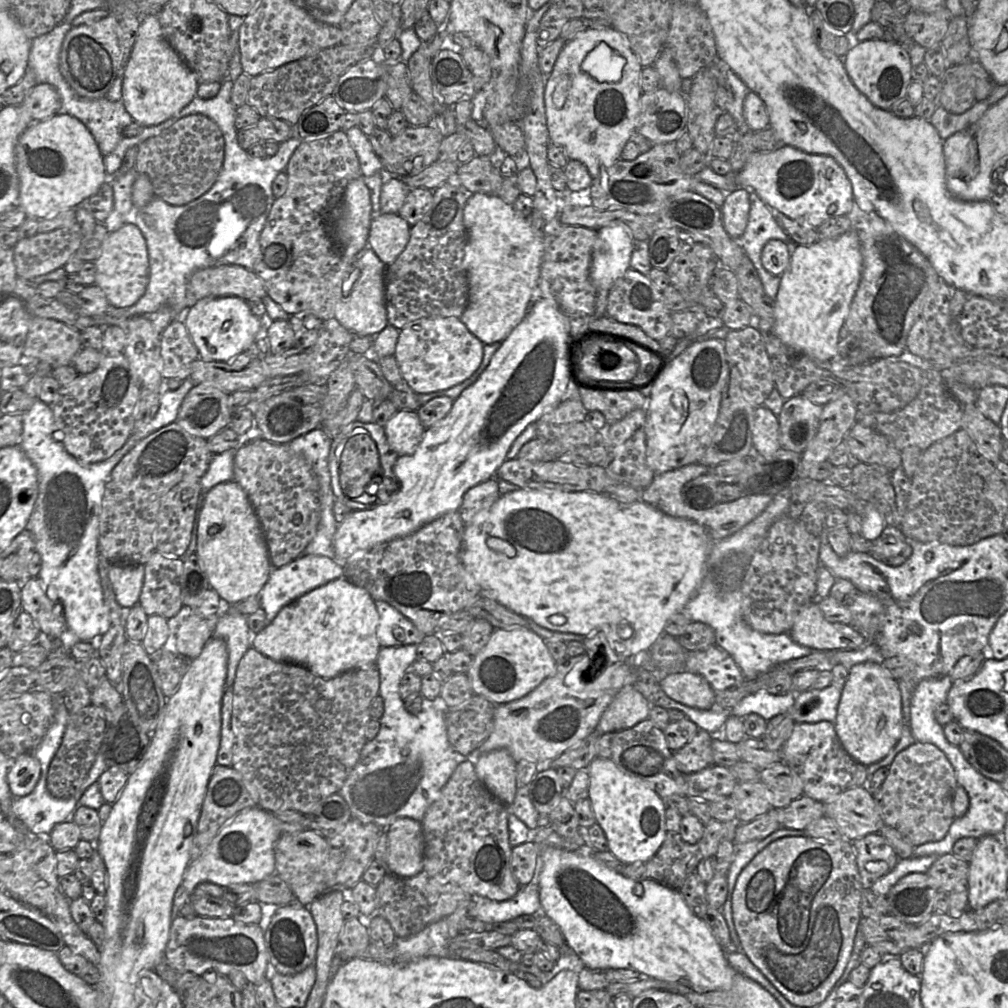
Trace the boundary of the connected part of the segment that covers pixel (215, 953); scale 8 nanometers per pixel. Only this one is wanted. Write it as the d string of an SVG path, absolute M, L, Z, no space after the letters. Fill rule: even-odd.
M178 915L172 920L164 960L178 972L189 971L199 976L209 971L215 971L222 975L228 975L232 971L239 971L249 983L257 985L266 977L268 965L264 930L258 924L244 924L234 920L232 917L210 918L197 915L192 918L186 918Z

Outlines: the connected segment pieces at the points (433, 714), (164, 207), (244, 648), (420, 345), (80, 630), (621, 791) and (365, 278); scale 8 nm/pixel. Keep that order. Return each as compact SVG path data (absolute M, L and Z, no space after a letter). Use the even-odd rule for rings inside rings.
M416 644L381 647L376 659L380 673L379 696L384 700L384 714L379 720L380 731L373 740L366 742L358 762L338 792L349 805L353 818L363 823L374 823L384 830L399 818L422 822L428 809L440 798L442 789L458 765L472 758L455 751L448 740L445 714L449 708L443 699L438 699L436 704L427 705L417 715L412 715L405 709L399 686L402 677L416 660Z
M237 44L229 63L227 78L221 83L218 94L211 99L201 99L196 96L178 114L166 121L149 127L143 127L139 135L145 140L159 135L163 130L172 126L180 118L191 114L202 114L214 121L220 128L224 141L224 161L222 169L212 187L199 198L182 206L172 206L158 197L154 197L146 206L140 209L132 209L132 217L128 217L128 223L134 223L142 232L148 250L149 259L149 281L144 295L132 306L126 308L109 308L105 314L118 319L129 319L135 316L150 316L163 306L169 306L174 316L182 318L188 309L186 299L187 283L194 272L200 269L217 267L221 265L239 265L247 270L254 271L256 259L259 255L259 239L266 224L271 207L275 200L272 193L272 183L275 177L285 171L288 162L301 144L303 139L292 136L285 142L279 144L279 149L272 157L255 158L240 147L237 140L237 129L235 128L236 108L231 101L231 90L235 80L243 73L241 65L241 54Z
M227 613L219 618L213 638L222 639L227 645L228 668L225 689L233 687L238 664L252 647L252 637L246 616Z
M424 317L400 330L394 356L401 375L418 394L450 389L470 378L481 365L484 344L457 317Z
M188 378L175 390L162 390L159 408L154 418L143 429L133 430L123 447L110 458L94 464L80 463L66 451L60 441L55 439L57 429L50 405L41 400L36 400L30 410L23 415L23 433L20 446L35 465L39 483L38 496L25 529L31 532L35 541L35 550L39 552L42 559L42 568L37 576L40 586L48 599L61 611L66 621L68 630L59 638L66 650L69 650L78 641L97 642L98 638L103 636L111 625L110 612L104 600L98 571L99 519L104 490L110 474L138 442L153 432L177 421L181 404L194 385L195 383Z
M596 757L588 769L588 799L596 823L607 838L608 850L627 865L648 862L666 837L665 801L647 783L624 772L609 759Z
M370 247L364 248L352 259L353 268L342 285L343 298L336 303L335 318L352 333L377 335L388 325L384 281L387 265Z

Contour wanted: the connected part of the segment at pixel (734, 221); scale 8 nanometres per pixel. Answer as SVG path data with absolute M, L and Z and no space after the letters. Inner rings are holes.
M735 188L726 193L721 214L724 229L732 239L740 238L746 229L750 212L750 191Z

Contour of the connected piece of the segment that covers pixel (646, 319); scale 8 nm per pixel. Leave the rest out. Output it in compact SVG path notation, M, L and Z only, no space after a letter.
M627 269L609 291L606 315L614 320L641 328L650 338L661 341L671 330L671 314L660 292L648 276Z

